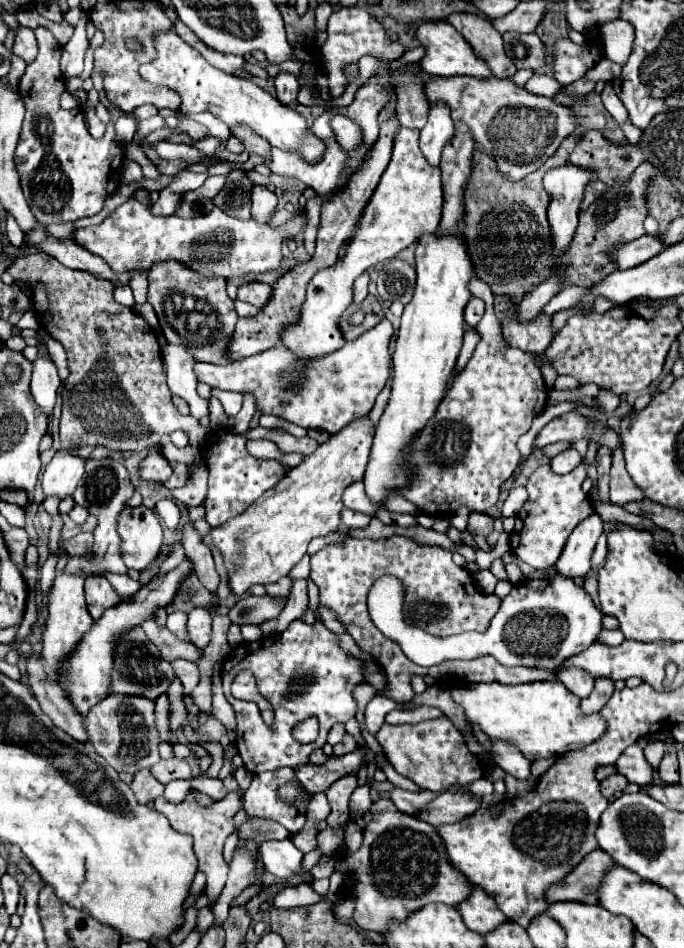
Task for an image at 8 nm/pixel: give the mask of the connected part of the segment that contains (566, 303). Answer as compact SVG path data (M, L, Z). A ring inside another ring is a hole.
M567 286L563 288L555 298L549 300L549 304L543 306L543 310L547 310L547 314L571 308L575 304L579 304L587 294L591 292L591 288L581 288L581 286Z

